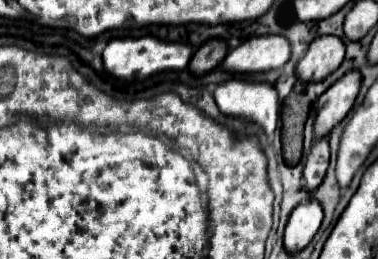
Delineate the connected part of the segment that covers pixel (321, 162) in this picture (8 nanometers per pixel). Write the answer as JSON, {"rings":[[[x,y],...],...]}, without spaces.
{"rings":[[[320,138],[314,140],[312,144],[312,152],[306,158],[306,166],[304,166],[304,180],[306,180],[306,188],[312,192],[314,188],[318,188],[318,184],[322,184],[326,168],[328,168],[328,160],[330,160],[330,148],[328,148],[328,140]]]}

